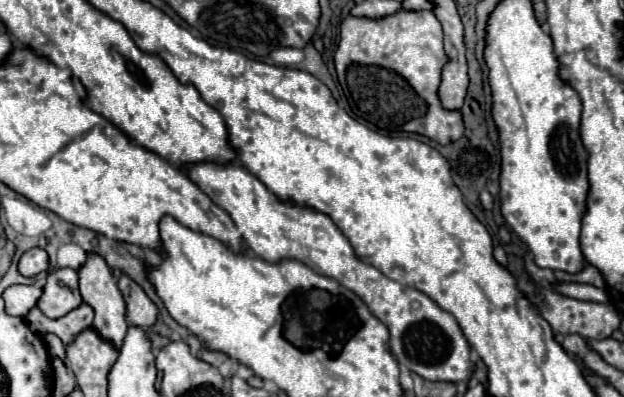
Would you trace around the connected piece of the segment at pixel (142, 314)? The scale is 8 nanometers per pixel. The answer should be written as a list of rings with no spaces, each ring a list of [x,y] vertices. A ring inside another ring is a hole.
[[[127,275],[119,277],[119,291],[127,305],[127,321],[137,327],[151,327],[157,321],[157,307],[147,293]]]

